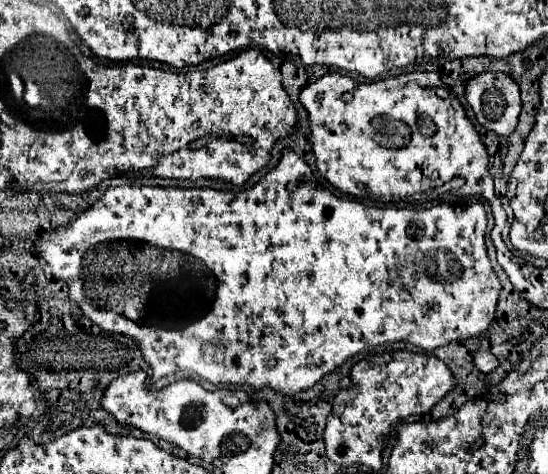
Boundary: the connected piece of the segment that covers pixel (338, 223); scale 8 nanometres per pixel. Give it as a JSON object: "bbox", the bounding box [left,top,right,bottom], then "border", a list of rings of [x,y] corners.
{"bbox":[32,149,500,395],"border":[[[284,149],[278,165],[268,171],[256,185],[242,191],[222,191],[214,187],[184,189],[150,185],[110,187],[96,203],[76,213],[76,217],[68,225],[46,231],[32,245],[32,251],[48,263],[56,279],[64,281],[64,285],[68,287],[70,301],[80,307],[84,317],[88,317],[92,323],[106,331],[130,337],[138,345],[146,363],[154,371],[152,383],[170,373],[190,371],[196,373],[200,379],[210,381],[212,385],[248,385],[254,391],[270,387],[282,395],[296,395],[314,387],[324,375],[330,375],[350,357],[358,355],[368,347],[404,341],[424,351],[434,351],[442,345],[448,345],[450,341],[470,339],[474,335],[484,333],[494,319],[494,309],[500,293],[500,281],[492,271],[490,259],[486,255],[484,233],[486,211],[482,203],[466,203],[466,207],[438,203],[430,209],[415,211],[393,205],[366,206],[357,200],[340,198],[328,189],[320,187],[318,183],[310,181],[310,167],[304,163],[304,159],[298,157],[292,149]]]}

